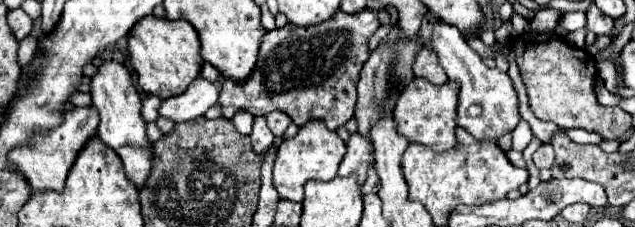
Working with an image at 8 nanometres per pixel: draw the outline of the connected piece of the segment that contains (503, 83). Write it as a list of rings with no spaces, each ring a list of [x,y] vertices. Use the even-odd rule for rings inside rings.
[[[438,22],[434,26],[432,34],[432,48],[436,50],[442,68],[448,74],[448,80],[454,80],[460,84],[458,92],[458,116],[456,124],[466,128],[476,140],[484,142],[496,142],[502,134],[516,128],[520,122],[518,114],[518,98],[512,88],[512,82],[506,72],[500,72],[498,68],[488,68],[482,58],[468,46],[466,38],[456,30],[454,26],[448,26],[444,22]]]

